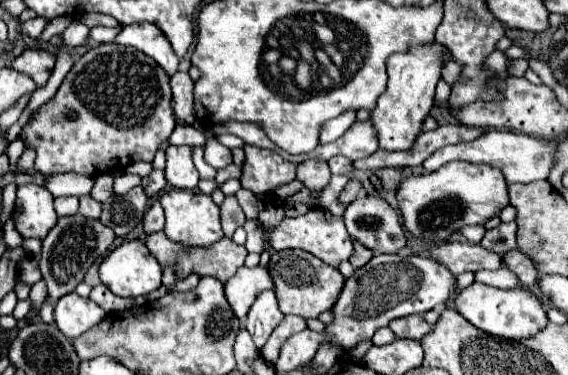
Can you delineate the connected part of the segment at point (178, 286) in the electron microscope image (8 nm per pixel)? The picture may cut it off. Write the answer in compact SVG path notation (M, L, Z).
M190 274L188 278L184 278L184 280L178 280L176 284L172 284L170 288L168 288L168 292L178 292L178 290L194 290L196 288L196 284L198 284L198 276L196 274Z

